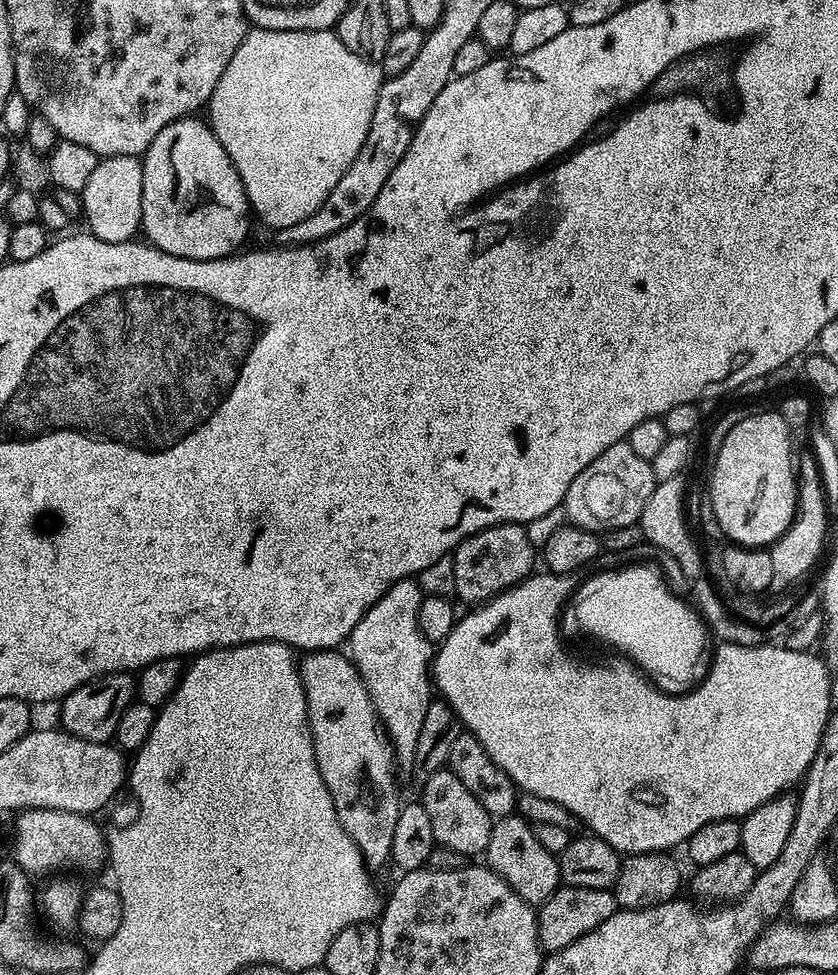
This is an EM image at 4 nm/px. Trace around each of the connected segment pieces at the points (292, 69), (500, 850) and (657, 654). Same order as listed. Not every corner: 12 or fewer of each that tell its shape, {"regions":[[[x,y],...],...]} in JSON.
{"regions":[[[249,27],[206,120],[272,230],[358,158],[385,79]],[[519,814],[490,830],[487,867],[526,903],[561,887],[560,861]],[[644,564],[585,575],[572,620],[661,692],[708,676],[699,611]]]}

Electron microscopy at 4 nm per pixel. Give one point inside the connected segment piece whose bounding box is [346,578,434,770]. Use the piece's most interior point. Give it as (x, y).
(394, 658)

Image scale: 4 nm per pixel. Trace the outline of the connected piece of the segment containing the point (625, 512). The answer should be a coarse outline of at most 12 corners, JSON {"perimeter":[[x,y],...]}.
{"perimeter":[[627,442],[598,454],[562,507],[603,534],[637,523],[657,483]]}

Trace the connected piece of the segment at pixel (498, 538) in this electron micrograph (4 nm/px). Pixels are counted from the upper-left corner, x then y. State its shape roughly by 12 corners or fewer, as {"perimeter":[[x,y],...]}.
{"perimeter":[[496,524],[451,553],[455,599],[479,606],[533,575],[525,525]]}

